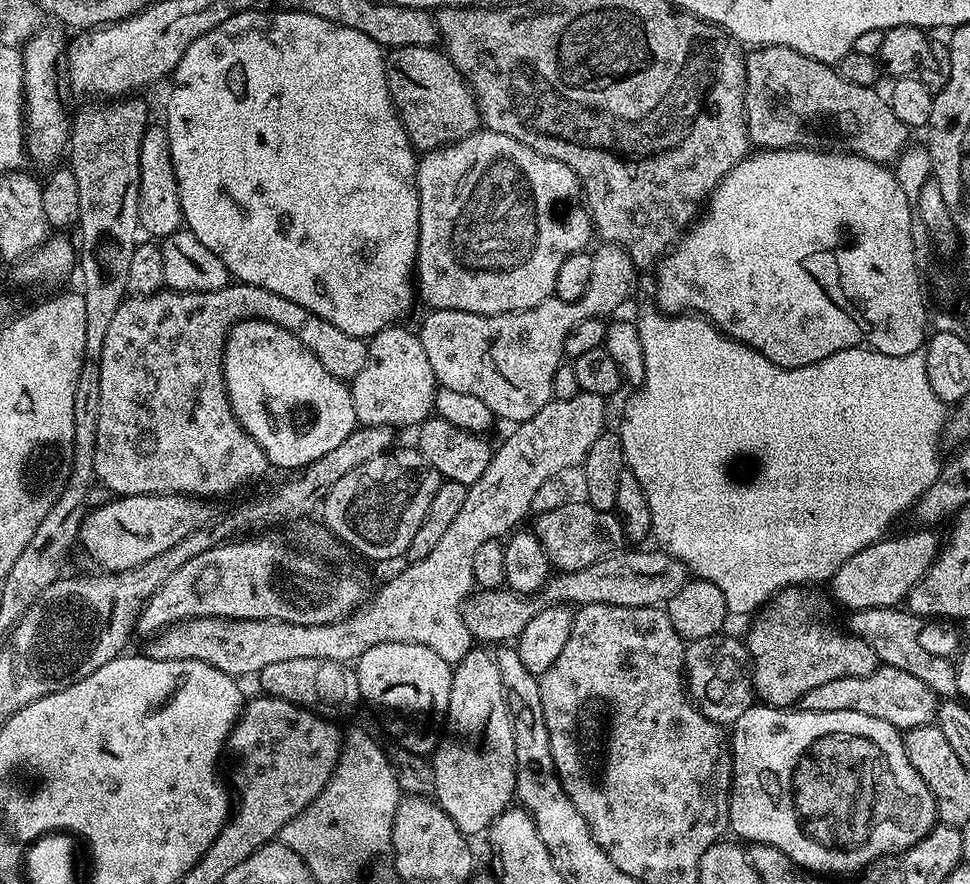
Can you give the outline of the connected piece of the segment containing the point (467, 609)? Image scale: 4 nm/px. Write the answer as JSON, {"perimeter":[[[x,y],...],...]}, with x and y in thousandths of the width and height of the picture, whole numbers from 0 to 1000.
{"perimeter":[[[640,622],[629,627],[600,645],[592,645],[591,647],[574,646],[572,649],[566,650],[564,658],[554,670],[547,670],[545,674],[539,674],[537,670],[530,670],[523,663],[488,669],[476,684],[480,713],[485,713],[488,725],[494,726],[496,730],[520,731],[525,726],[531,725],[538,717],[538,713],[542,713],[542,704],[546,704],[546,699],[551,699],[559,690],[563,690],[567,686],[575,686],[576,683],[587,686],[628,683],[629,686],[666,686],[667,688],[675,688],[688,684],[689,678],[697,672],[699,667],[703,667],[703,663],[709,660],[711,655],[709,641],[689,624],[684,622],[675,622],[676,624],[647,623]]]}

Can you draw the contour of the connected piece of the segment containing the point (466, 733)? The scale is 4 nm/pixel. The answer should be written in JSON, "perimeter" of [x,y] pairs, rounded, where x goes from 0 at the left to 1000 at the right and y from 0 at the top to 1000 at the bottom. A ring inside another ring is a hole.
{"perimeter":[[[489,731],[466,757],[466,775],[464,776],[464,794],[462,795],[462,808],[460,811],[460,824],[466,829],[459,831],[451,842],[447,854],[444,856],[445,870],[447,871],[447,904],[454,911],[454,915],[465,925],[468,934],[484,948],[502,942],[503,936],[509,931],[516,921],[529,908],[532,899],[532,859],[530,857],[530,826],[528,825],[528,804],[524,802],[524,779],[518,776],[518,765],[513,762],[510,741],[502,732]]]}

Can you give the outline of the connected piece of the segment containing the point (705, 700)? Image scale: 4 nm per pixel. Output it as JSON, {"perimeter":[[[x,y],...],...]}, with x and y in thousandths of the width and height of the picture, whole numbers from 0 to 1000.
{"perimeter":[[[737,715],[732,722],[708,725],[705,734],[705,767],[709,785],[720,798],[725,810],[737,819],[754,821],[777,795],[777,779],[773,768],[771,730],[759,719]]]}

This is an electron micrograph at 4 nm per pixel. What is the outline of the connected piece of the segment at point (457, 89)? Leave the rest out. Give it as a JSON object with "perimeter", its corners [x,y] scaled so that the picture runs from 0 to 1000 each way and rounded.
{"perimeter":[[[414,52],[403,55],[399,60],[396,78],[408,130],[411,131],[414,143],[420,147],[426,167],[434,173],[446,172],[449,167],[459,167],[461,163],[467,163],[470,158],[480,156],[496,144],[491,107],[488,106],[486,97],[476,88],[473,79],[466,74],[465,68],[453,53]]]}

